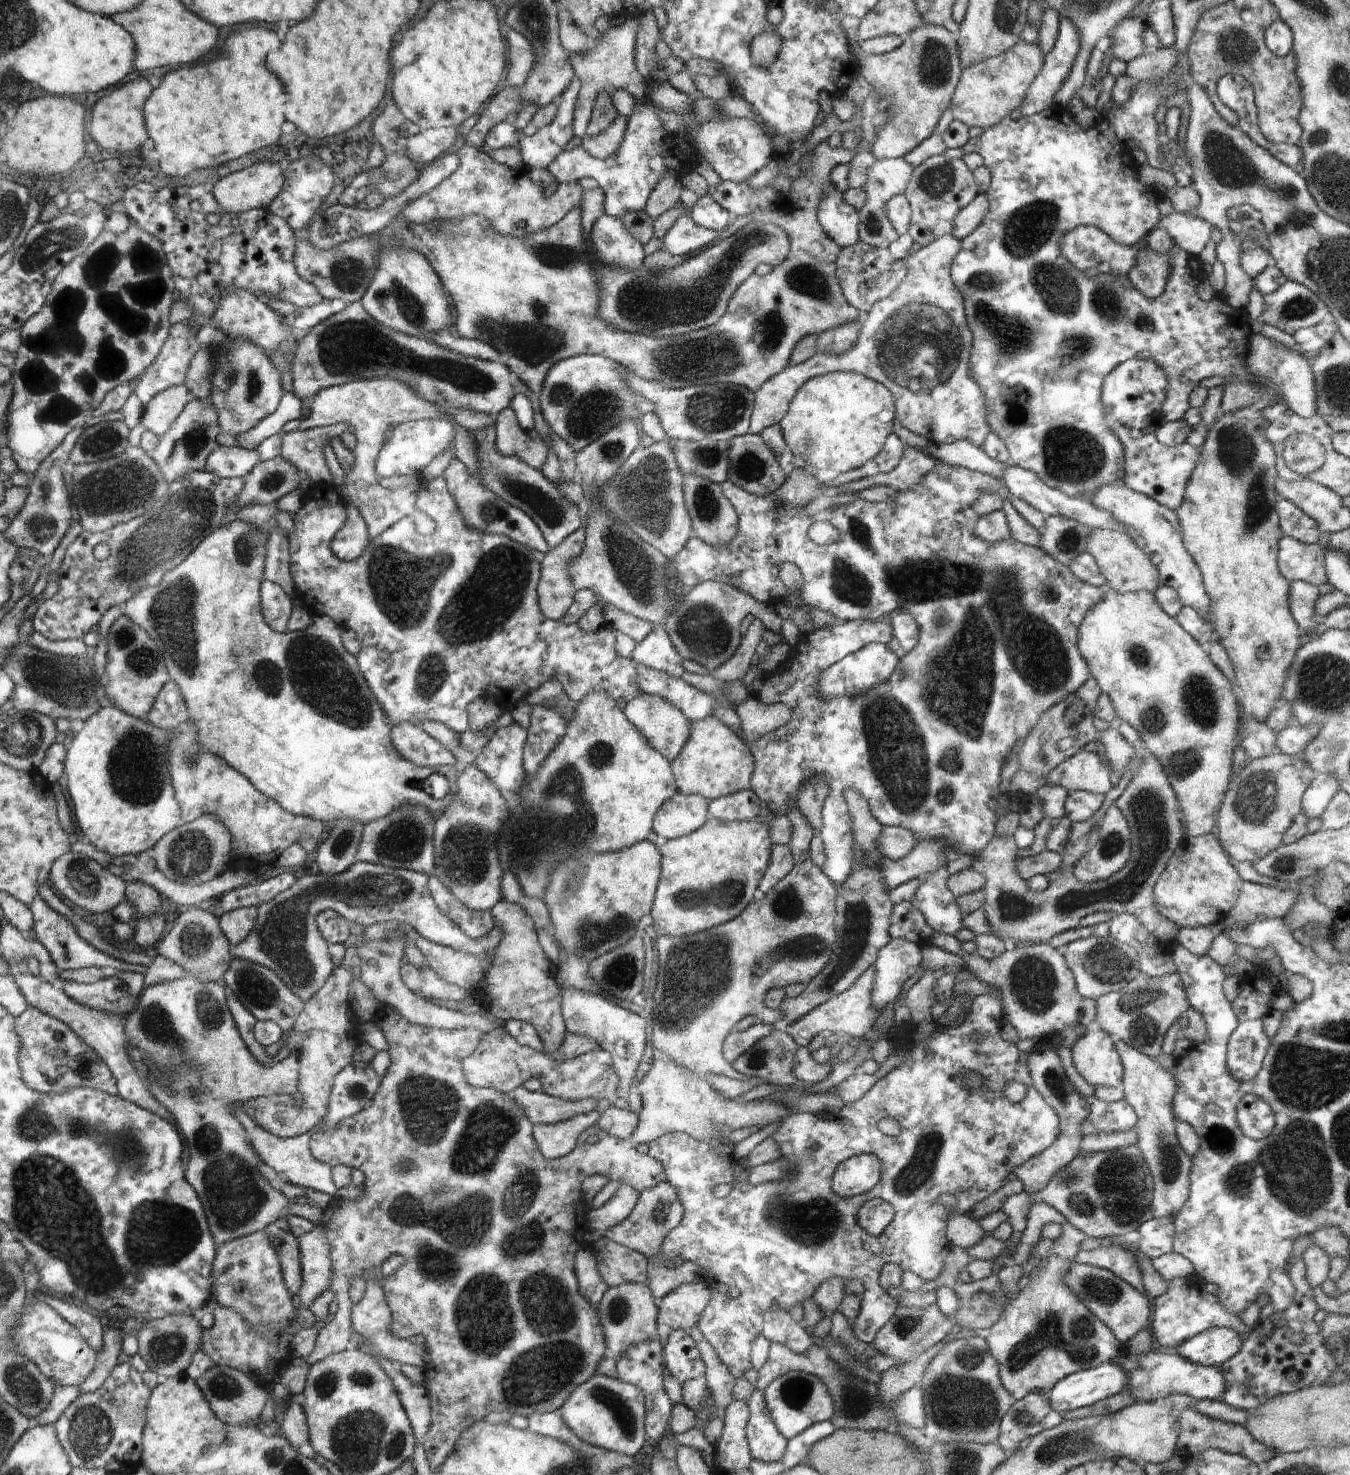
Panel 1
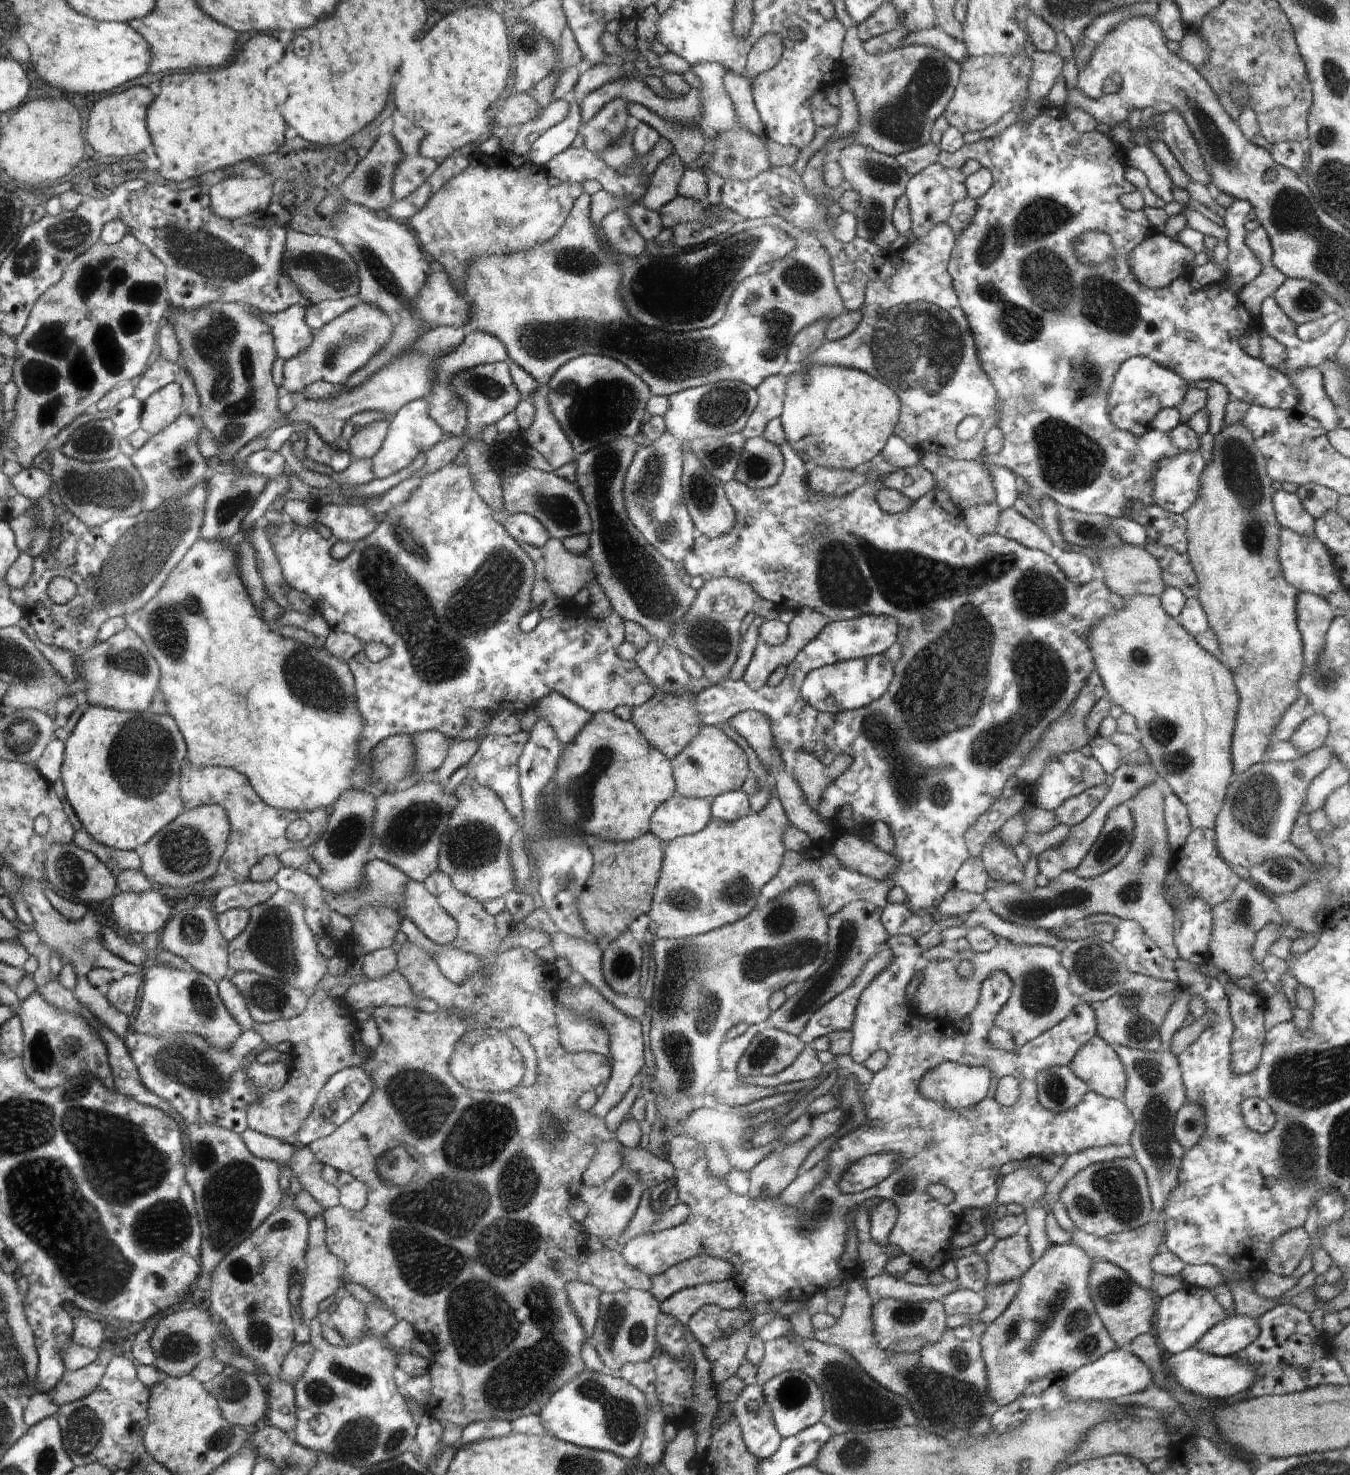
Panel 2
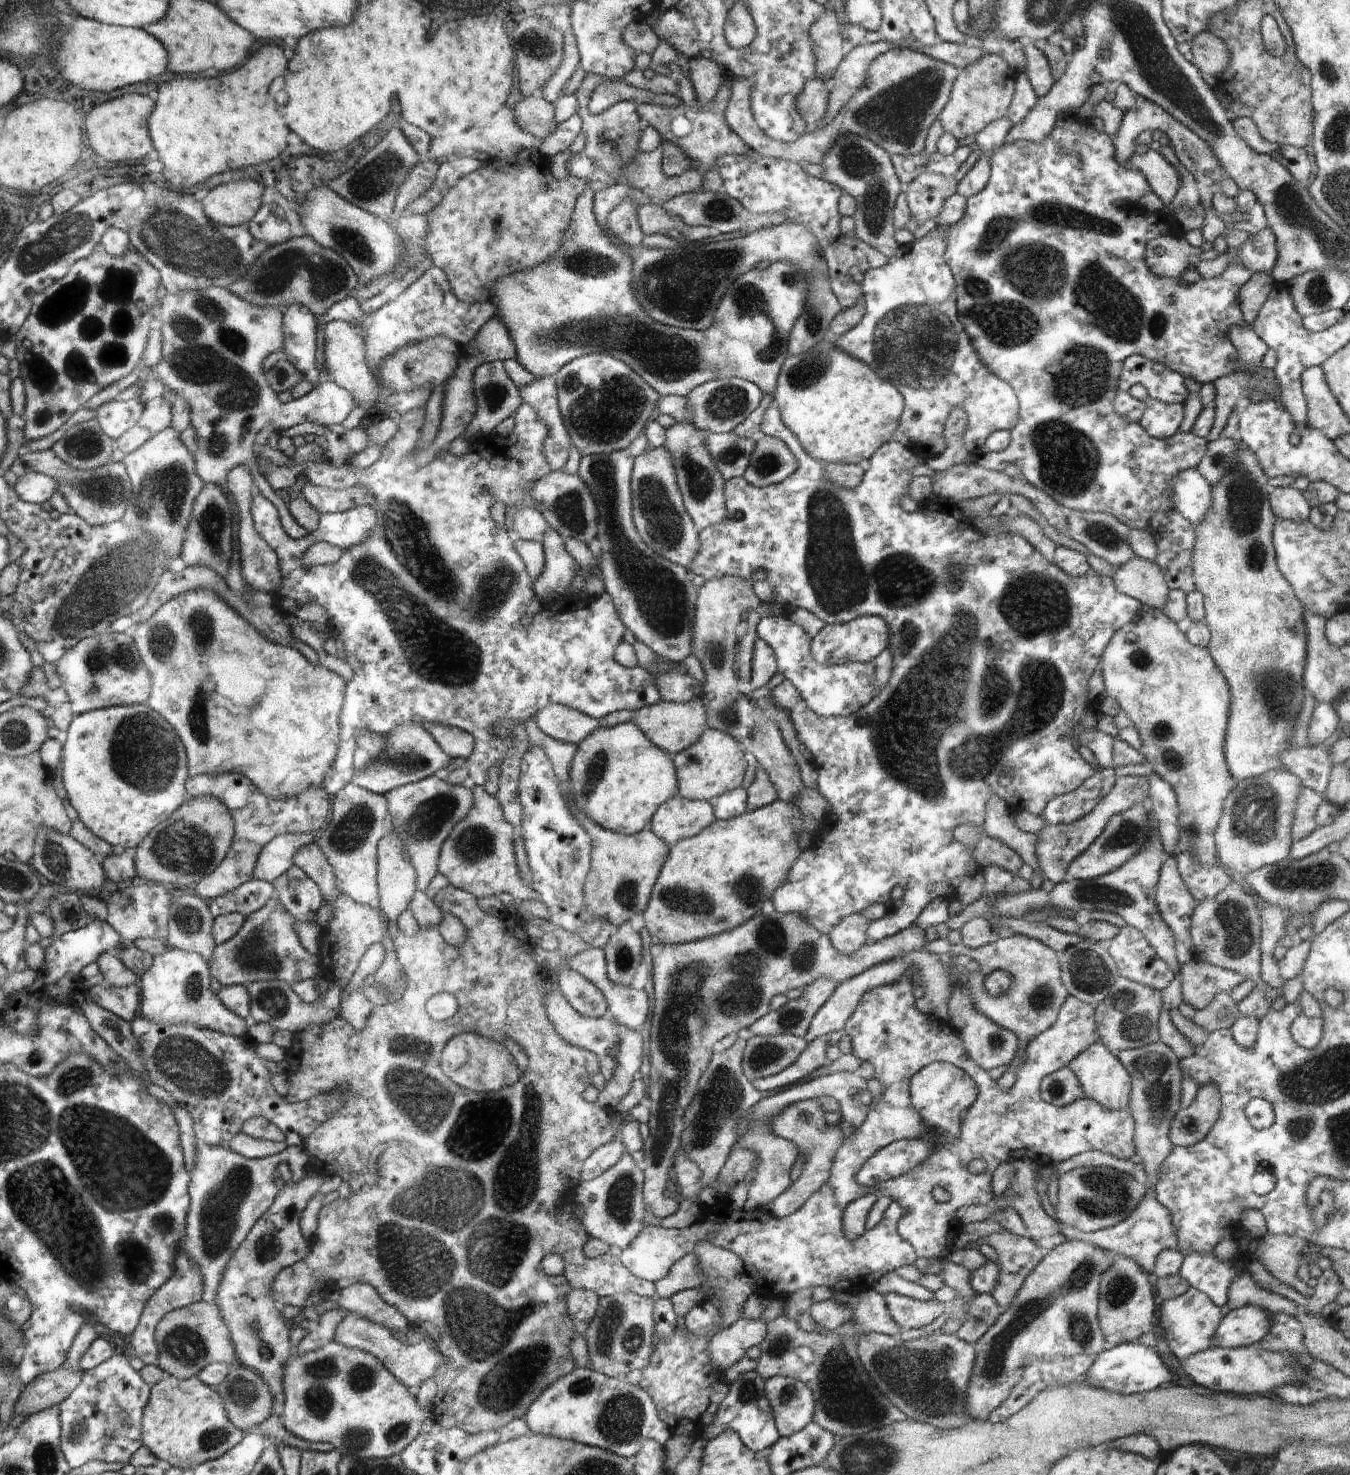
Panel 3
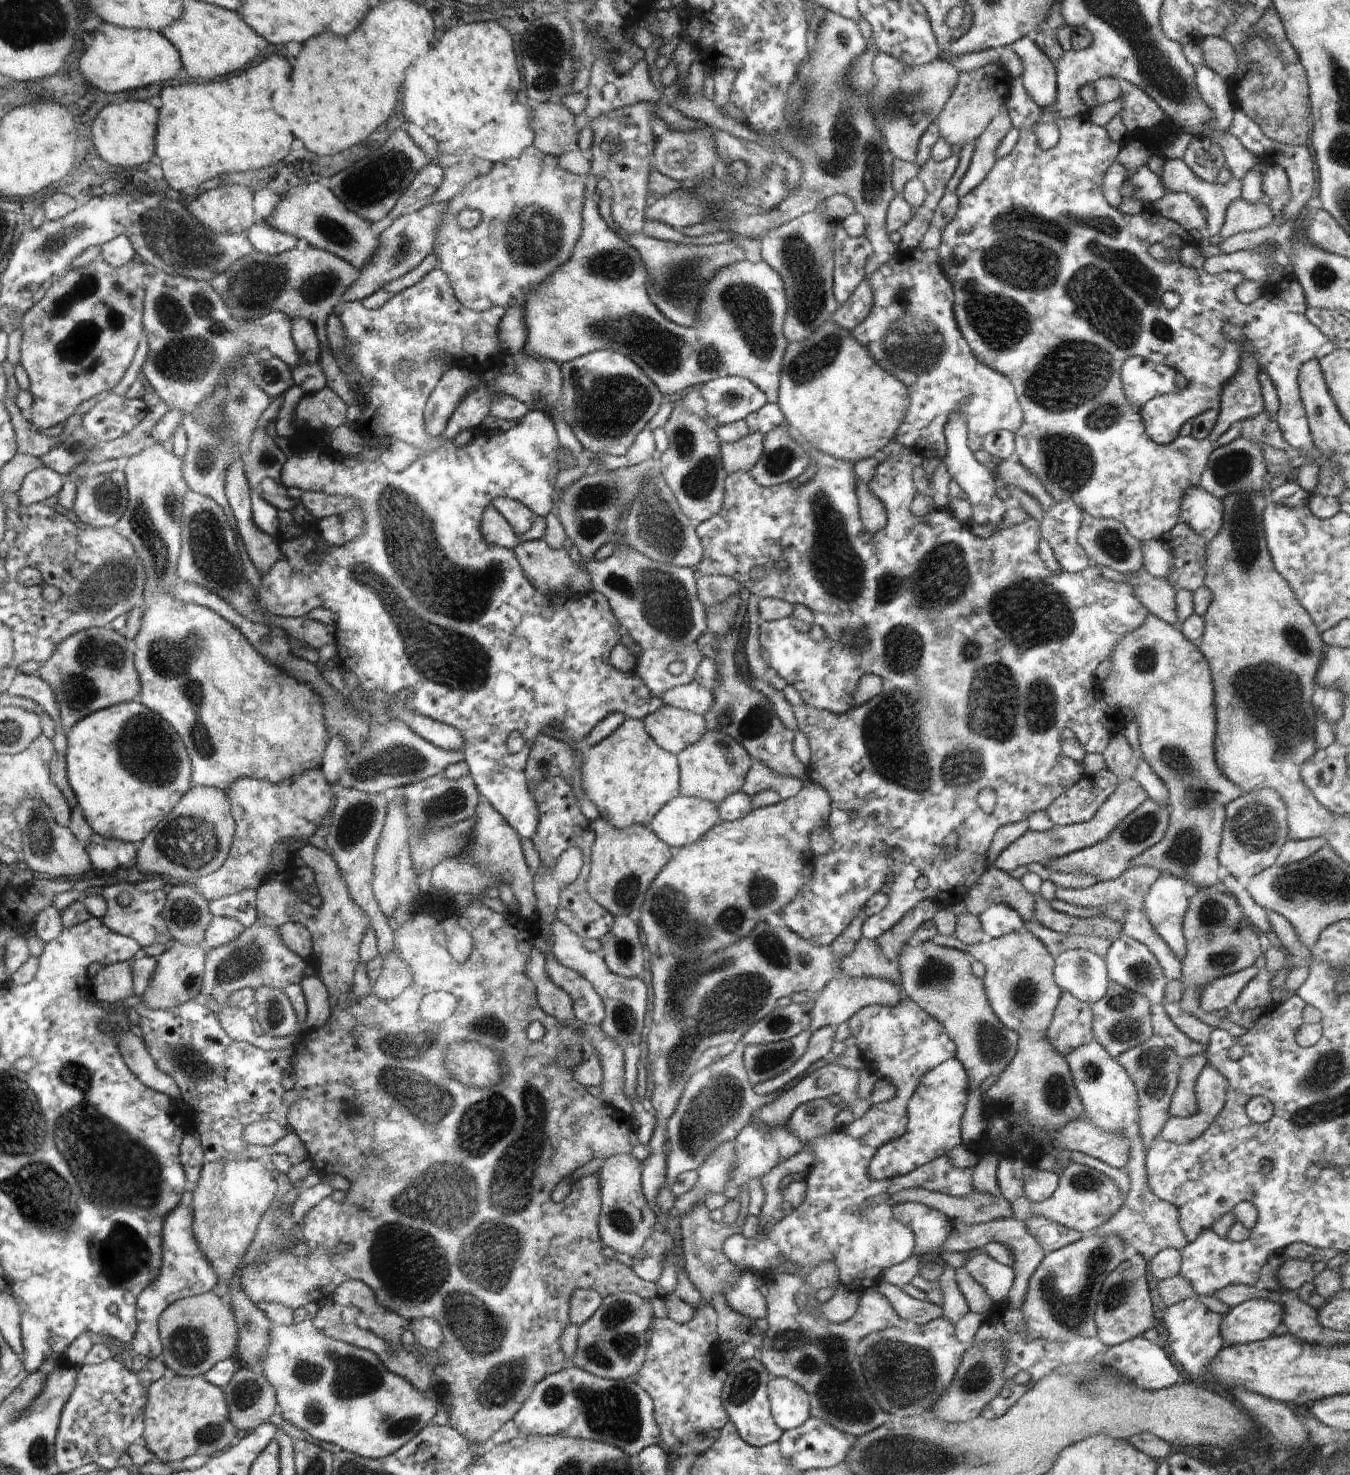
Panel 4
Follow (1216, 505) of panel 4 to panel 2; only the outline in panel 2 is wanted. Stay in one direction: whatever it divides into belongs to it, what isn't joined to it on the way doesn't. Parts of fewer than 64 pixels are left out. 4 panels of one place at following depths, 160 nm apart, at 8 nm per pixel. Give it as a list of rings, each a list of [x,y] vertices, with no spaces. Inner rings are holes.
[[[1180,452],[1172,458],[1164,458],[1154,466],[1153,504],[1182,515],[1196,500],[1200,490],[1200,476],[1206,462],[1200,452]]]

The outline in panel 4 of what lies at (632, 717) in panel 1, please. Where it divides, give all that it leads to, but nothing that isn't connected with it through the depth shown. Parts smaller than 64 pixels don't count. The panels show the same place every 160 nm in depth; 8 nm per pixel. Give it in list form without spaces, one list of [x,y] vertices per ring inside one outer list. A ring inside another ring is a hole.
[[[662,705],[644,718],[646,732],[654,742],[677,755],[708,734],[708,722],[700,713]]]

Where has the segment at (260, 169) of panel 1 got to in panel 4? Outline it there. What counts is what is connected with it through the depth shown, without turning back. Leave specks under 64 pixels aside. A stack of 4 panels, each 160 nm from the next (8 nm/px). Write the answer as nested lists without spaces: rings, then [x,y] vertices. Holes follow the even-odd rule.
[[[220,185],[196,196],[187,209],[217,233],[247,233],[254,224],[252,192],[245,185]]]

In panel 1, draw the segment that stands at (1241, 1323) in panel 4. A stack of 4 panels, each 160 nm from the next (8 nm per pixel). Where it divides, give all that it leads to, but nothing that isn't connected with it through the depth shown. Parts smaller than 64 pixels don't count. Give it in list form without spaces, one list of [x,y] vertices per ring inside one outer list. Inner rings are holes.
[[[1213,1327],[1180,1344],[1176,1352],[1190,1362],[1218,1367],[1236,1356],[1244,1341],[1232,1328]]]

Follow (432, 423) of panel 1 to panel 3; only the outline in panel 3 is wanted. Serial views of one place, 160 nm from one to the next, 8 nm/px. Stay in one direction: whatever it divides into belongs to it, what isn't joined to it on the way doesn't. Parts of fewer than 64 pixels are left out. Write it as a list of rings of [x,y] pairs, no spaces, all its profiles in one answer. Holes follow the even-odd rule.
[[[380,386],[380,399],[378,404],[385,404],[388,407],[389,412],[397,412],[399,417],[397,418],[398,430],[396,434],[383,446],[381,455],[378,460],[366,468],[366,470],[354,470],[350,465],[338,467],[332,464],[328,459],[322,463],[307,461],[305,463],[294,464],[292,467],[281,467],[277,464],[271,463],[270,460],[263,460],[263,463],[258,462],[258,472],[260,475],[268,481],[268,484],[273,489],[285,488],[293,485],[296,482],[296,478],[300,474],[306,474],[306,482],[310,482],[313,485],[328,486],[331,489],[338,489],[342,487],[351,487],[358,483],[365,486],[370,491],[370,494],[374,496],[375,503],[373,506],[357,506],[356,508],[347,510],[341,513],[324,513],[320,515],[318,528],[314,532],[308,533],[301,539],[292,539],[282,528],[280,519],[278,518],[278,510],[274,505],[262,494],[255,496],[253,504],[253,517],[254,524],[256,525],[257,532],[261,537],[270,545],[270,548],[274,549],[280,560],[280,567],[283,576],[281,588],[278,590],[278,596],[275,598],[276,606],[282,613],[294,616],[297,608],[303,607],[309,602],[321,604],[330,615],[330,620],[334,624],[334,628],[338,630],[338,639],[342,640],[345,648],[345,659],[347,663],[352,667],[354,676],[350,679],[349,686],[347,688],[347,699],[345,704],[345,710],[341,718],[341,744],[339,745],[339,751],[335,757],[334,764],[327,772],[324,778],[324,786],[326,792],[331,792],[332,795],[337,793],[343,786],[346,786],[351,782],[352,777],[355,775],[355,768],[352,764],[354,750],[356,750],[356,738],[361,734],[362,730],[368,732],[377,732],[384,736],[390,735],[398,725],[408,723],[434,723],[437,725],[448,725],[451,727],[459,728],[460,730],[473,734],[475,745],[472,754],[464,760],[467,769],[469,770],[469,776],[475,780],[476,785],[484,785],[488,775],[488,769],[494,764],[499,764],[501,767],[500,777],[500,792],[496,796],[501,804],[501,808],[504,810],[505,819],[509,821],[511,825],[520,828],[522,822],[524,822],[525,809],[521,805],[521,793],[520,793],[520,776],[521,776],[521,760],[524,758],[526,751],[529,750],[529,733],[526,728],[527,723],[533,722],[534,716],[538,711],[542,710],[545,706],[552,703],[562,703],[574,710],[583,712],[588,716],[595,719],[604,719],[606,715],[612,714],[614,711],[631,710],[636,712],[638,709],[653,705],[661,698],[660,690],[656,685],[656,676],[642,666],[638,667],[625,667],[616,662],[613,656],[616,654],[616,648],[620,646],[624,641],[625,623],[619,616],[616,605],[613,603],[613,597],[604,590],[598,597],[585,594],[584,590],[578,593],[562,594],[563,598],[556,598],[552,603],[548,604],[547,608],[531,615],[535,617],[535,622],[532,626],[524,626],[522,620],[528,616],[529,604],[532,603],[532,580],[530,580],[529,572],[527,571],[525,562],[520,558],[520,555],[516,553],[516,549],[510,548],[510,540],[506,540],[506,529],[502,532],[496,532],[494,530],[494,519],[492,515],[492,508],[497,503],[502,503],[506,508],[513,508],[514,506],[526,506],[526,508],[534,508],[539,510],[539,507],[535,506],[533,499],[531,498],[530,489],[533,484],[537,482],[537,478],[548,475],[552,471],[549,461],[545,459],[544,452],[542,450],[542,443],[544,443],[545,436],[548,435],[548,429],[545,424],[541,423],[540,417],[537,415],[535,408],[532,408],[529,404],[523,402],[520,406],[520,410],[514,414],[516,418],[516,430],[514,436],[510,436],[510,440],[506,440],[506,436],[490,436],[490,440],[486,440],[486,444],[478,444],[478,448],[474,448],[466,454],[459,457],[450,453],[447,449],[439,452],[436,460],[429,463],[426,466],[418,467],[414,461],[414,450],[417,448],[416,443],[422,438],[423,426],[425,423],[427,408],[426,402],[431,392],[428,389],[413,389],[407,392],[392,392],[385,387]],[[315,542],[325,542],[333,544],[338,548],[341,548],[344,552],[342,556],[329,565],[312,565],[305,567],[302,564],[303,554],[306,549]],[[505,720],[511,720],[513,722],[513,729],[510,733],[502,734],[500,736],[501,722]]]

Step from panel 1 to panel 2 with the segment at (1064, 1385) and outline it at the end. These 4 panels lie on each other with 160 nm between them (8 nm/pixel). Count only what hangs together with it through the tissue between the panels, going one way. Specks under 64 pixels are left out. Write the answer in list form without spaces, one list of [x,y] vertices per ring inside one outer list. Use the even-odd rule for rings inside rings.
[[[1117,1349],[1104,1354],[1095,1362],[1082,1366],[1074,1373],[1067,1376],[1066,1386],[1064,1386],[1065,1400],[1125,1400],[1128,1396],[1138,1394],[1146,1390],[1151,1383],[1155,1383],[1150,1368],[1135,1356],[1129,1349]]]

